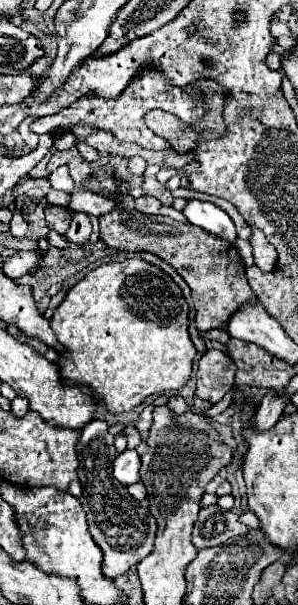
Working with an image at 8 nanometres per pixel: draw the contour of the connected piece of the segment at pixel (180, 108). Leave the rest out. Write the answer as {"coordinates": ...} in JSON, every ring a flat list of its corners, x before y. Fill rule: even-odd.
{"coordinates":[[146,69,142,71,128,87,126,91,116,97,116,99,100,99,100,97,82,97,80,101,72,103,68,109,56,113,56,115,48,115,42,119,36,119,30,123,30,129,38,135,42,133,50,133,52,129,58,129,62,125,74,123,74,125,90,125,90,127,98,127,104,131,110,131,116,139,122,141,134,141,146,149,154,149,154,151,164,151,170,149,170,143,156,137,154,133,146,133,146,123,144,123,144,115,152,109,164,109,168,113,174,113,176,117,180,117,184,123,188,125,196,125,202,115,204,115,204,97,198,95,192,89,180,89,174,87,172,83,166,81,166,77,162,77,162,73,154,71,154,69]]}

